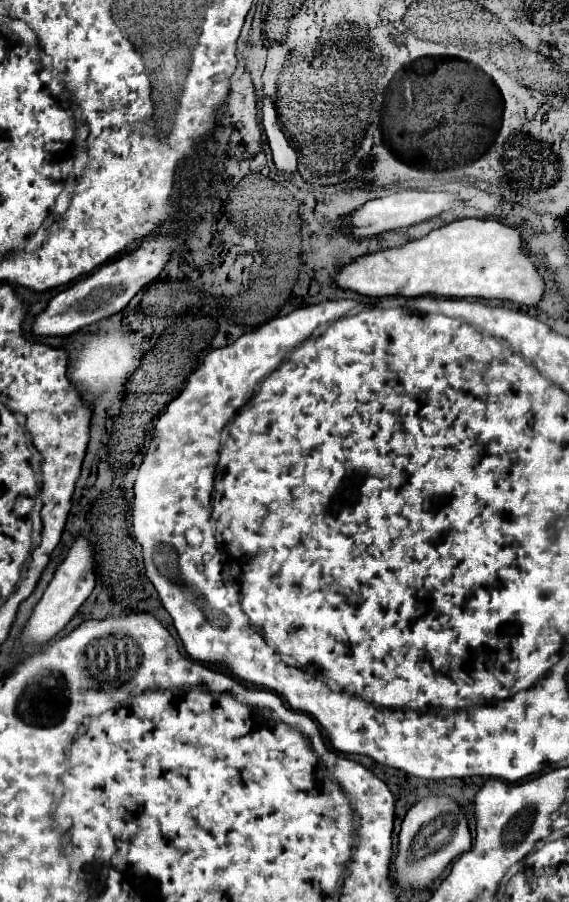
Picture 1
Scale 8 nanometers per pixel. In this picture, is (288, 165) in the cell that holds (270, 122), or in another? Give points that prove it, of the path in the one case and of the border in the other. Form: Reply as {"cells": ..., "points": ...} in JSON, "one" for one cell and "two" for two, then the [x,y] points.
{"cells":"one","points":[[279,144]]}

